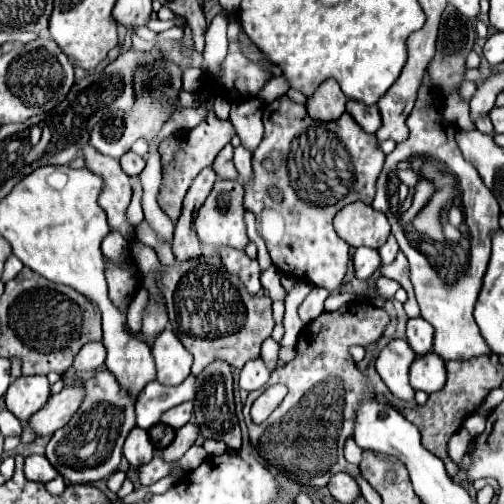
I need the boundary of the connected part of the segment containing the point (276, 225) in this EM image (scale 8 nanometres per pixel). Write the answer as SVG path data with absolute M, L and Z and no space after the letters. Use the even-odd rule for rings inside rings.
M280 97L274 103L268 103L262 109L262 121L264 121L264 139L254 151L252 157L252 181L244 187L244 209L252 211L256 215L256 229L260 237L264 239L268 253L272 257L272 263L278 267L280 273L286 273L290 277L310 281L316 287L324 287L328 291L334 291L340 287L348 261L350 261L350 247L346 241L342 241L334 227L332 219L334 215L356 201L364 201L366 205L374 199L374 187L376 179L382 171L386 155L378 147L376 135L370 135L358 127L358 123L350 115L342 115L338 121L328 123L316 123L306 113L304 105L298 105L290 101L288 97ZM276 185L284 193L284 201L276 203L268 195L268 187Z

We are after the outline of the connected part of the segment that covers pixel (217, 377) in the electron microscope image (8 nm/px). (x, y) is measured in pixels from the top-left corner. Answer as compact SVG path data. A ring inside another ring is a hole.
M212 361L200 375L196 375L198 391L194 397L194 419L200 427L200 435L204 439L222 439L222 435L238 425L236 413L234 413L234 379L232 379L232 367L224 361Z

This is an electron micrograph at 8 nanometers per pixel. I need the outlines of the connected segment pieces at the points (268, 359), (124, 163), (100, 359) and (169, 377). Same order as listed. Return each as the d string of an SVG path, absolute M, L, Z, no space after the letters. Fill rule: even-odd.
M266 339L261 346L261 357L265 361L270 372L276 369L279 354L279 344L274 339Z
M128 151L128 153L124 153L124 155L120 157L120 167L122 167L122 171L124 171L126 175L130 175L130 177L140 175L142 169L144 169L144 165L146 165L146 161L144 161L140 155L132 153L132 151Z
M88 343L74 359L76 371L96 371L106 361L106 349L102 343Z
M166 327L152 347L152 357L156 361L156 381L162 385L180 385L190 375L192 355L182 347L180 339Z

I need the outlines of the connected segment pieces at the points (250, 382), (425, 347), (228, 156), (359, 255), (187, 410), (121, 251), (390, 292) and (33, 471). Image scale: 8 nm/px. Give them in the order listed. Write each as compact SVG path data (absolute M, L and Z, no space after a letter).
M258 357L258 359L244 365L244 369L240 373L240 387L246 391L260 389L260 387L264 387L268 377L270 377L270 373L268 373L264 361Z
M422 317L410 319L408 329L406 329L406 339L408 339L410 347L416 351L416 355L426 355L428 351L432 351L434 327Z
M228 143L228 145L218 153L218 157L214 159L212 169L216 171L216 175L218 175L220 179L232 179L232 181L238 181L238 179L240 179L236 167L234 167L234 163L232 163L232 153L234 153L234 147Z
M360 247L352 255L352 263L354 263L354 277L360 279L360 281L366 281L380 267L378 251L370 249L370 247Z
M186 401L186 403L182 403L182 405L178 405L178 407L170 409L170 411L166 411L162 415L162 423L170 425L174 429L180 429L182 425L186 425L190 421L190 417L192 417L192 403Z
M110 231L104 241L102 241L102 253L110 259L110 261L126 261L128 255L128 241L118 233L118 231Z
M380 277L376 281L376 295L382 297L382 299L390 299L394 297L394 293L400 289L400 283L394 281L394 279L388 279L388 277Z
M28 455L24 463L24 473L26 479L38 483L48 483L54 477L58 477L58 471L50 465L50 461L44 455Z

